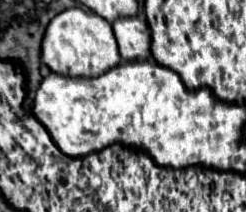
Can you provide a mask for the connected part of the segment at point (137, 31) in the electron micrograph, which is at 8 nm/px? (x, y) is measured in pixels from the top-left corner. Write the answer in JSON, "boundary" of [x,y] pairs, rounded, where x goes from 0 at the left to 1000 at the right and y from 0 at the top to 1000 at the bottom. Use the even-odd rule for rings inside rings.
{"boundary":[[[480,85],[455,104],[496,283],[602,283],[610,274],[610,132],[561,85]]]}

